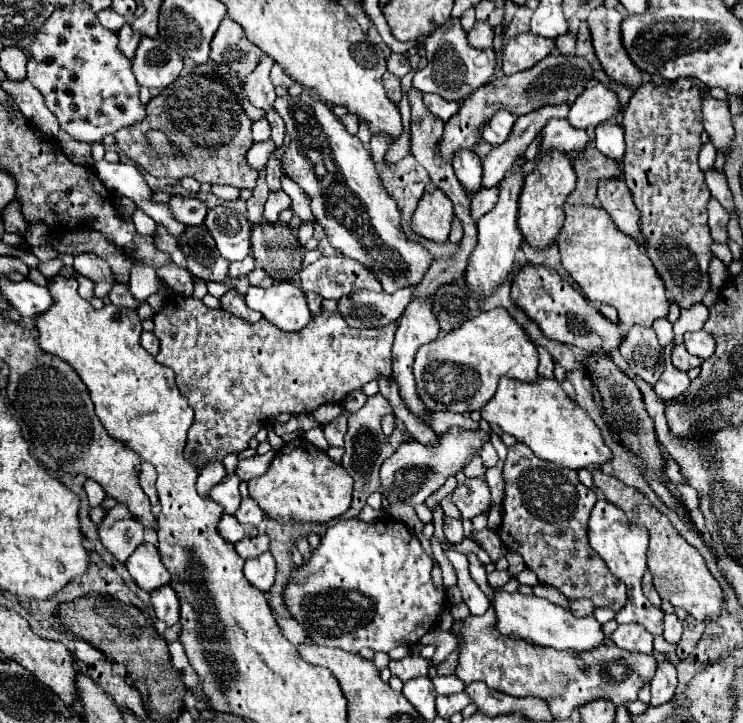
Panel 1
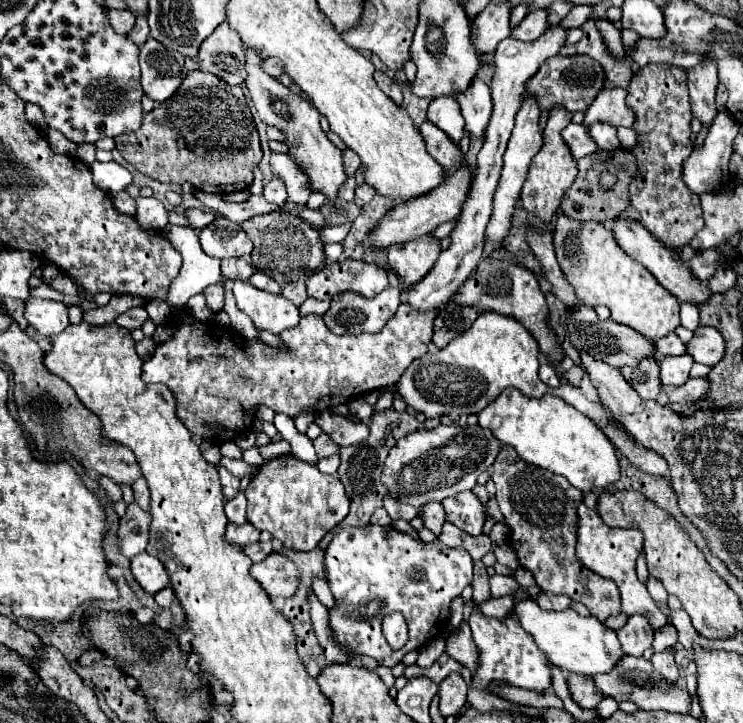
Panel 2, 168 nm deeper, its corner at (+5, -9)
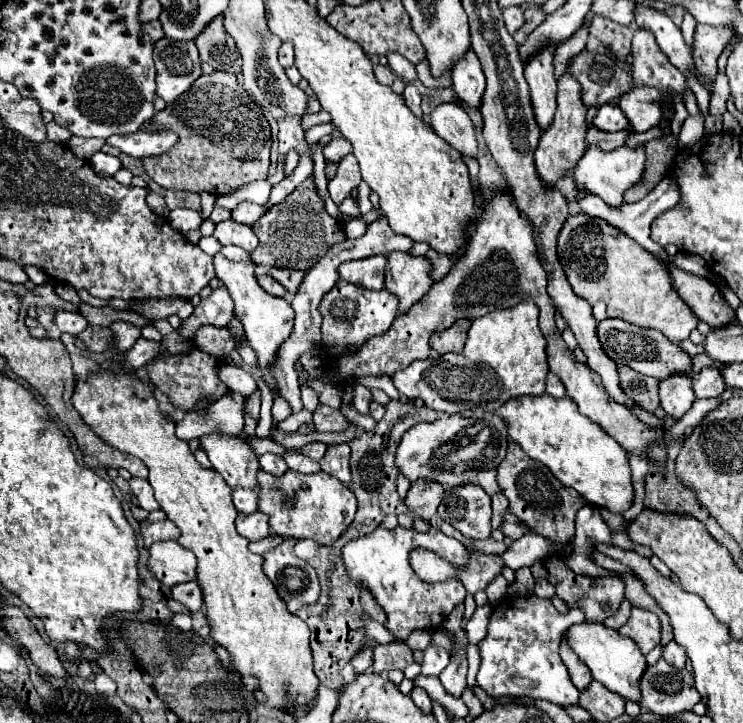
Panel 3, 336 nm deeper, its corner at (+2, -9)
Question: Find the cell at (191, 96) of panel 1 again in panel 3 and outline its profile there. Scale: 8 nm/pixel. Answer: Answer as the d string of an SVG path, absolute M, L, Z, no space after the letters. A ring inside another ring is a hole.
M213 72L203 74L175 104L157 112L151 122L143 126L145 130L173 130L179 134L179 144L165 156L155 156L143 160L143 168L149 178L163 186L165 190L187 190L187 192L209 192L209 194L229 194L249 182L265 180L269 170L269 150L271 150L271 128L263 110L253 102L253 98L243 90L233 74Z

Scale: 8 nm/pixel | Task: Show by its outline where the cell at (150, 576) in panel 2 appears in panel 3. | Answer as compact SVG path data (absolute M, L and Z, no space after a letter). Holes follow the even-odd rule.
M163 540L149 548L149 568L167 586L177 586L181 582L195 580L197 560L191 550L183 548L175 540Z

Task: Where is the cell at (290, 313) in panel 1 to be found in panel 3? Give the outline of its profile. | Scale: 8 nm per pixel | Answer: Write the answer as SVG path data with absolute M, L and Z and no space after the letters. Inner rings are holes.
M217 252L215 254L215 272L235 302L235 316L241 320L245 334L247 334L247 342L257 354L259 370L263 372L265 384L271 390L279 390L275 378L269 372L269 368L271 368L269 362L275 360L279 346L289 338L289 334L293 330L295 312L291 312L289 302L285 302L283 298L263 292L263 288L257 284L257 278L253 274L253 262L229 262L221 252Z

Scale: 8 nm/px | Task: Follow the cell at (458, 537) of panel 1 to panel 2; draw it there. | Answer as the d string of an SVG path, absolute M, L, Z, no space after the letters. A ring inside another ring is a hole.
M438 502L424 504L424 508L420 510L420 518L424 520L424 526L430 528L436 536L442 534L442 526L446 522L446 514L444 514L442 504L438 504Z

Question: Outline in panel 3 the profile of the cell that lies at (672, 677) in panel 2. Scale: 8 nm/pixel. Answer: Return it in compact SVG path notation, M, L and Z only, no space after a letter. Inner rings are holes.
M669 642L667 648L665 648L665 652L663 652L663 658L669 664L675 664L675 668L683 668L685 660L687 660L687 654L685 654L685 648L679 646L677 642Z

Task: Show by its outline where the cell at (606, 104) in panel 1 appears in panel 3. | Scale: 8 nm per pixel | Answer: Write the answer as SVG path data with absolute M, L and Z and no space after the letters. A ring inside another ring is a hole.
M641 86L623 94L619 98L619 106L627 114L635 132L647 132L669 118L667 112L663 112L663 100L667 100L667 96L663 96L659 88Z

